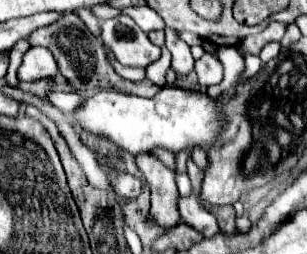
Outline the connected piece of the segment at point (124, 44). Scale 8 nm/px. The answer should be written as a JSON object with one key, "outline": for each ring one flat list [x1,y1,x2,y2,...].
{"outline":[[129,16,105,20,101,24,101,38,123,66,147,68,161,56,161,48,151,44,147,34]]}

